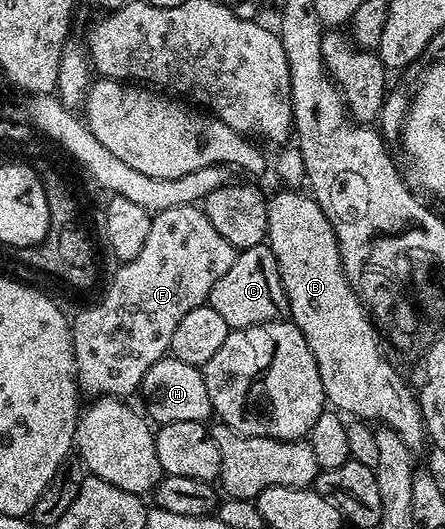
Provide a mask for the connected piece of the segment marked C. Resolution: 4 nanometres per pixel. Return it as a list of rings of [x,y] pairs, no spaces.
[[[264,242],[244,248],[236,255],[233,266],[217,278],[217,286],[209,294],[207,304],[221,318],[225,318],[228,329],[248,328],[258,324],[271,324],[287,312],[287,295],[281,282],[279,263],[271,245]]]

